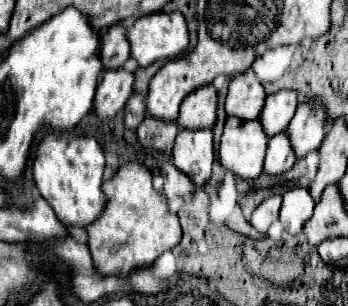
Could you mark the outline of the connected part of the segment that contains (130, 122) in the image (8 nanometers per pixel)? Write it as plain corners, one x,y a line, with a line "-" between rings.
134,93
134,95
128,99
128,105
126,105
124,125
126,125
128,129
136,129
136,127
140,125
140,121
144,121
144,117
146,117
146,97

